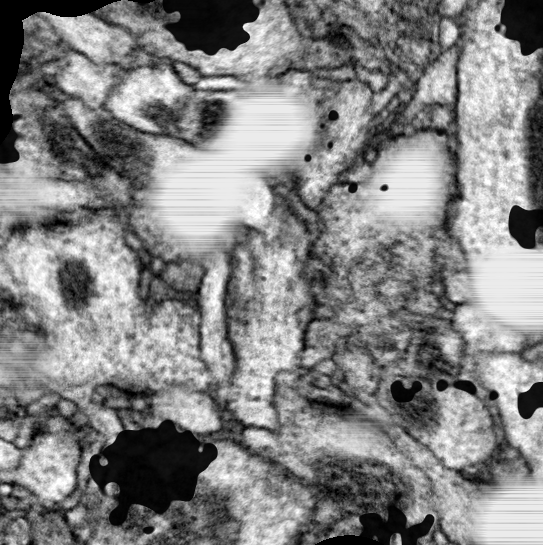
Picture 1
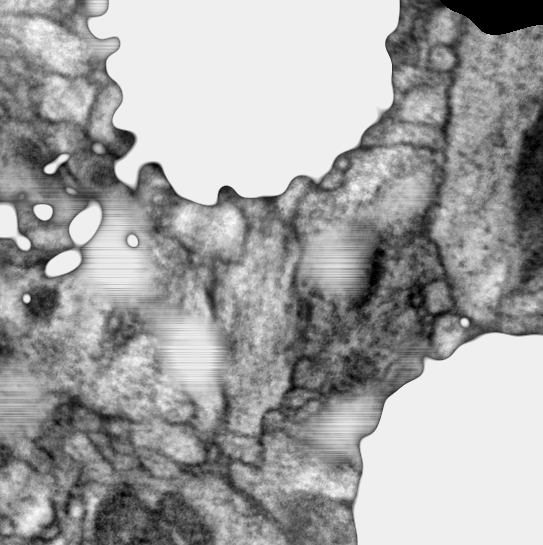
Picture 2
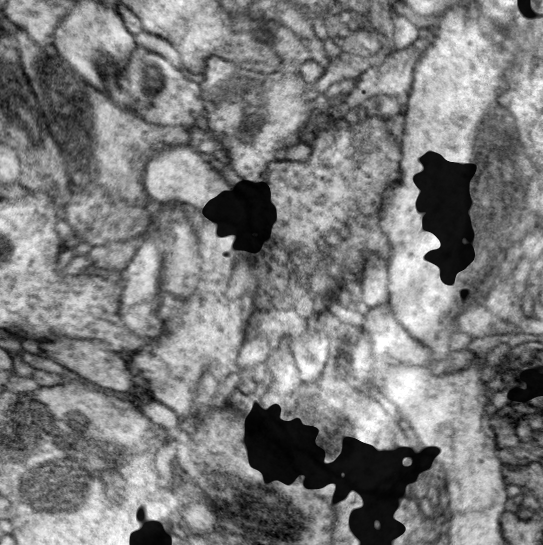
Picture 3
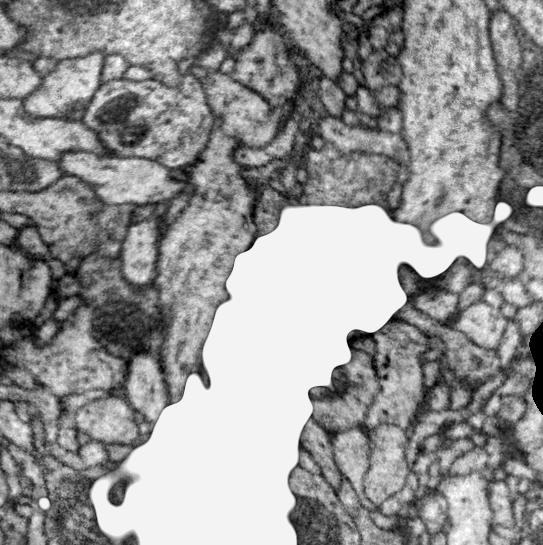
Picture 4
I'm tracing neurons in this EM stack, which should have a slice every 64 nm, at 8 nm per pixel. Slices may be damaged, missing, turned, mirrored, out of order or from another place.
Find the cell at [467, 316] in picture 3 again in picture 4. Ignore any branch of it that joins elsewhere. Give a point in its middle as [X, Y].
[439, 307]

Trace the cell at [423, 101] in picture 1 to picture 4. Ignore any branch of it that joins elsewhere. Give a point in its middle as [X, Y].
[390, 120]

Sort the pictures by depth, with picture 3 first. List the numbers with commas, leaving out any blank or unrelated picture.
3, 1, 2, 4

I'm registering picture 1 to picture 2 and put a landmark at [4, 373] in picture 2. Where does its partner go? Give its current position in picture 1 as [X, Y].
[49, 360]

